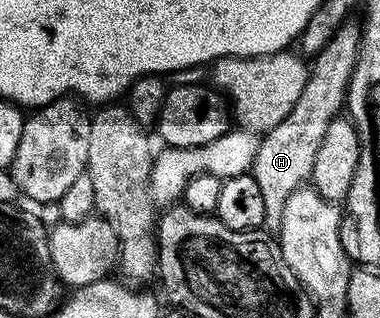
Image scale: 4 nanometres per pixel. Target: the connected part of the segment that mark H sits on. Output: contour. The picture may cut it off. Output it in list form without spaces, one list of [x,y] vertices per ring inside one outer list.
[[[344,21],[328,39],[328,43],[314,56],[315,64],[309,67],[309,74],[300,86],[297,101],[287,108],[285,121],[281,121],[262,136],[255,163],[250,174],[255,176],[261,197],[265,197],[266,226],[278,228],[279,218],[285,209],[285,201],[291,191],[304,186],[311,178],[313,157],[325,137],[329,121],[335,119],[344,110],[347,101],[347,86],[355,72],[355,63],[359,60],[359,43],[363,32],[358,22]]]

